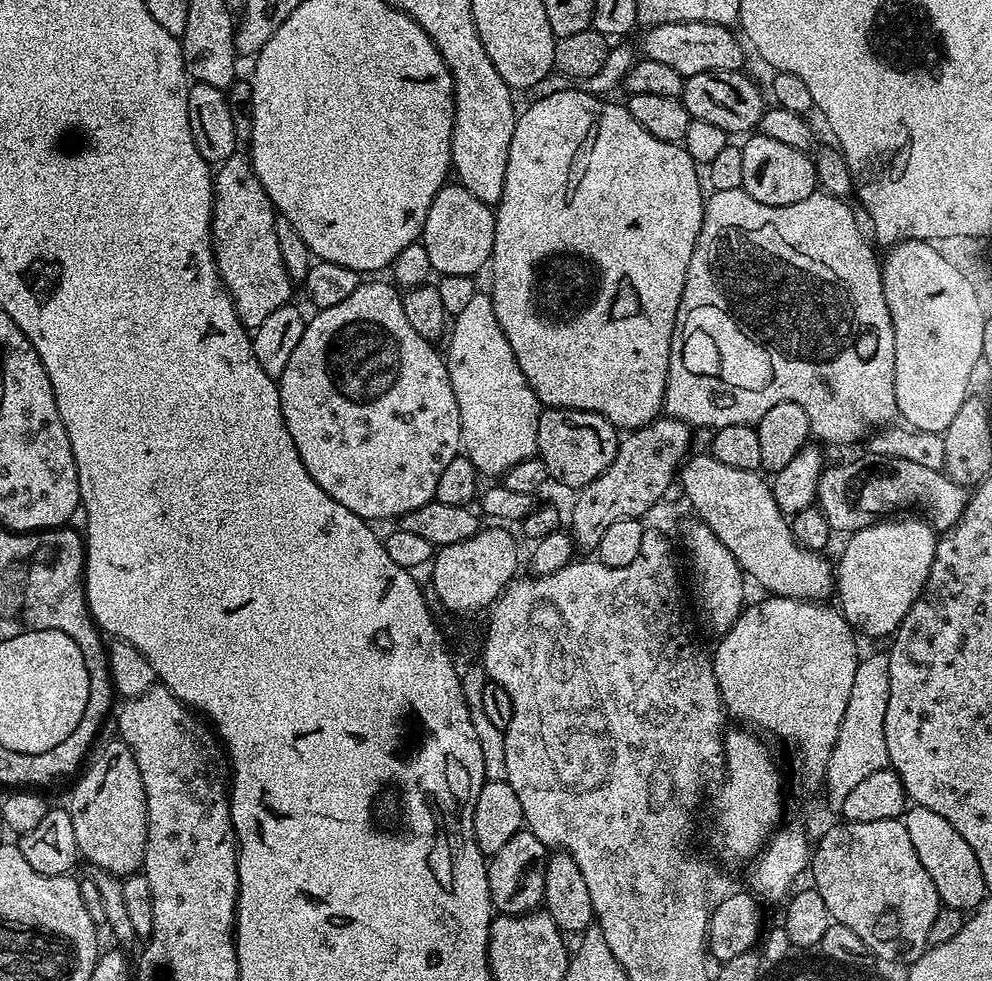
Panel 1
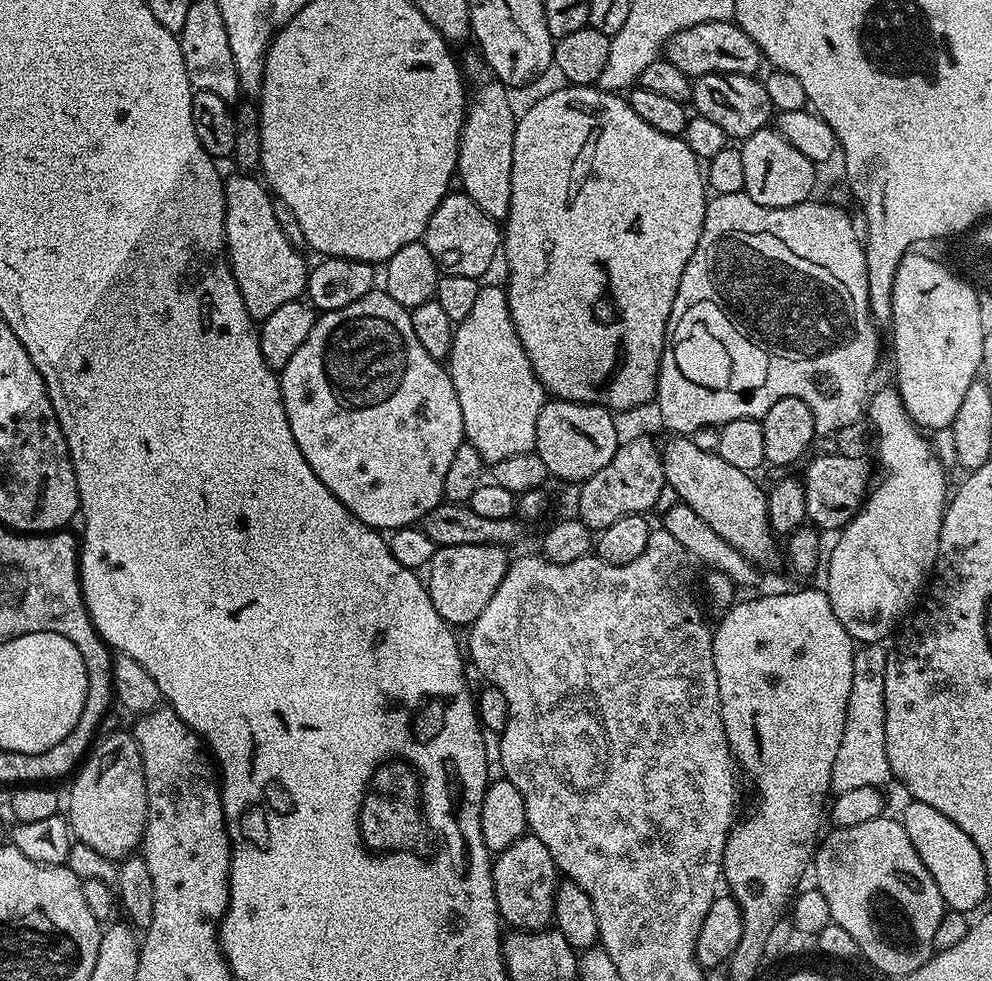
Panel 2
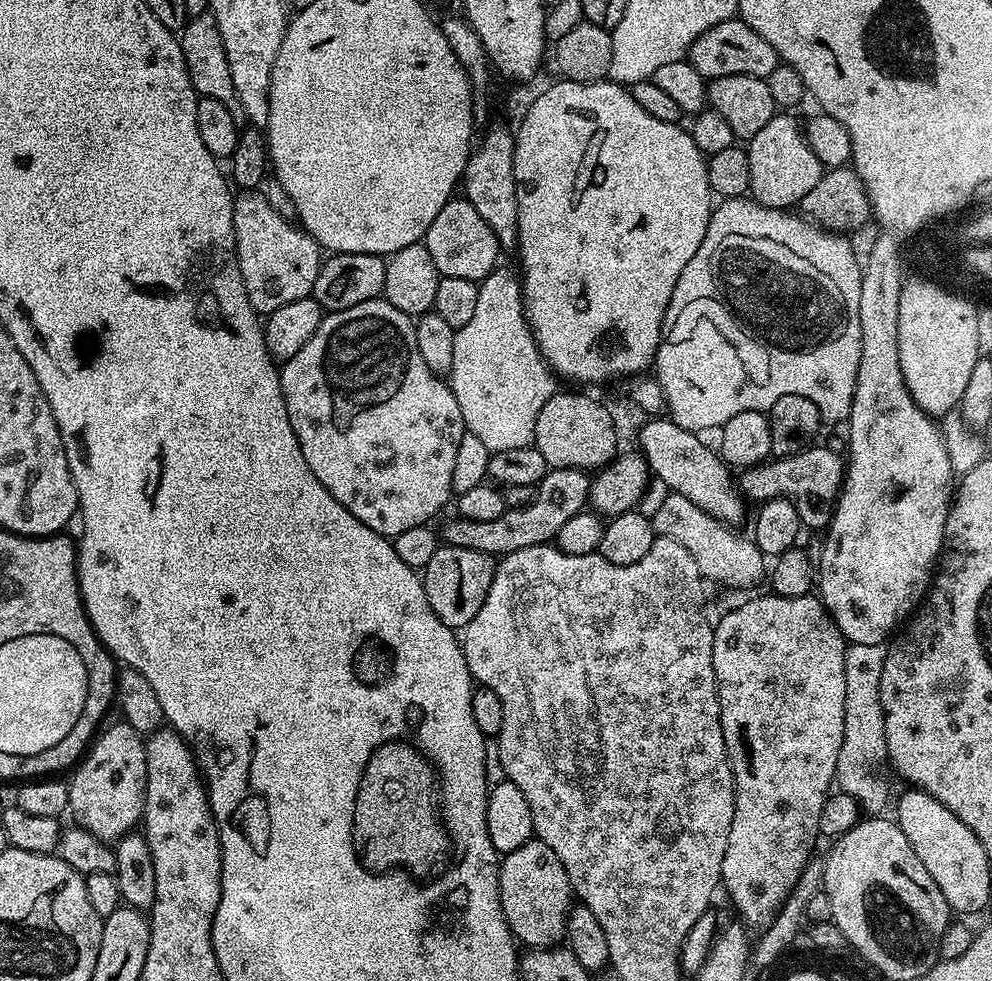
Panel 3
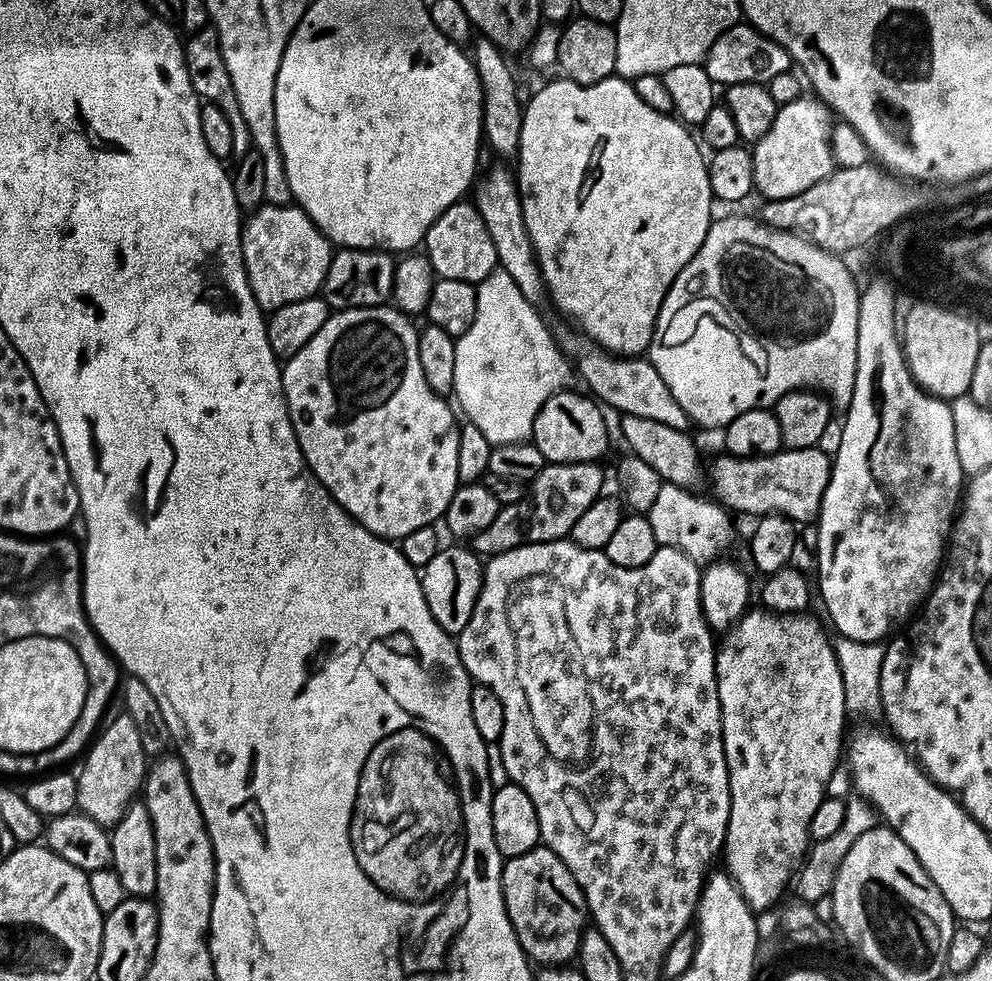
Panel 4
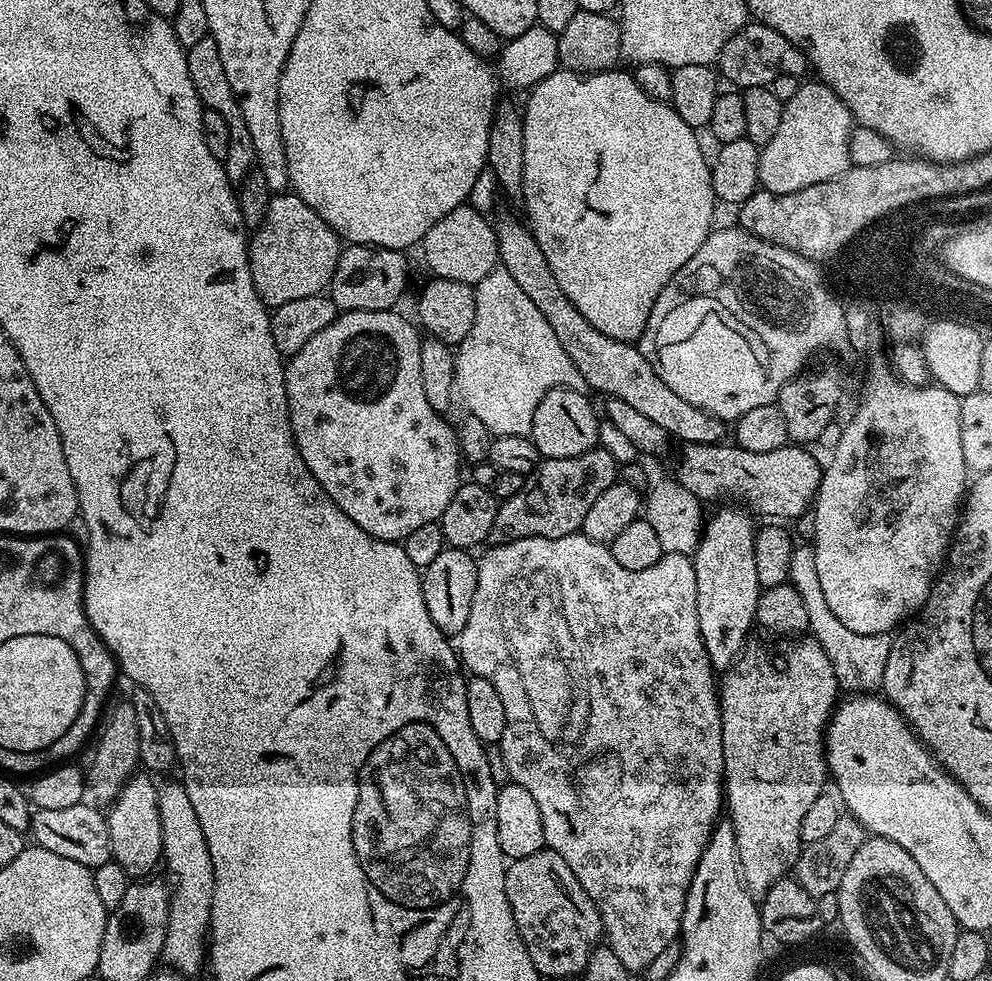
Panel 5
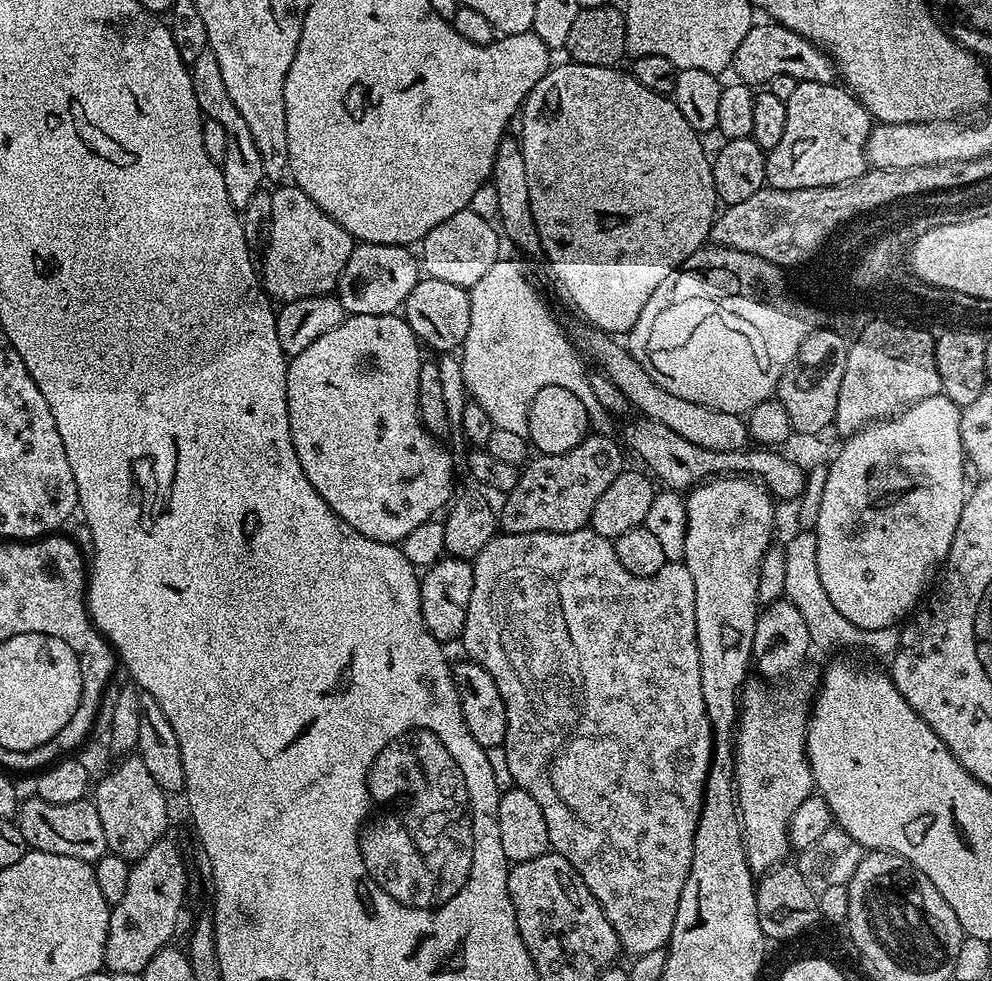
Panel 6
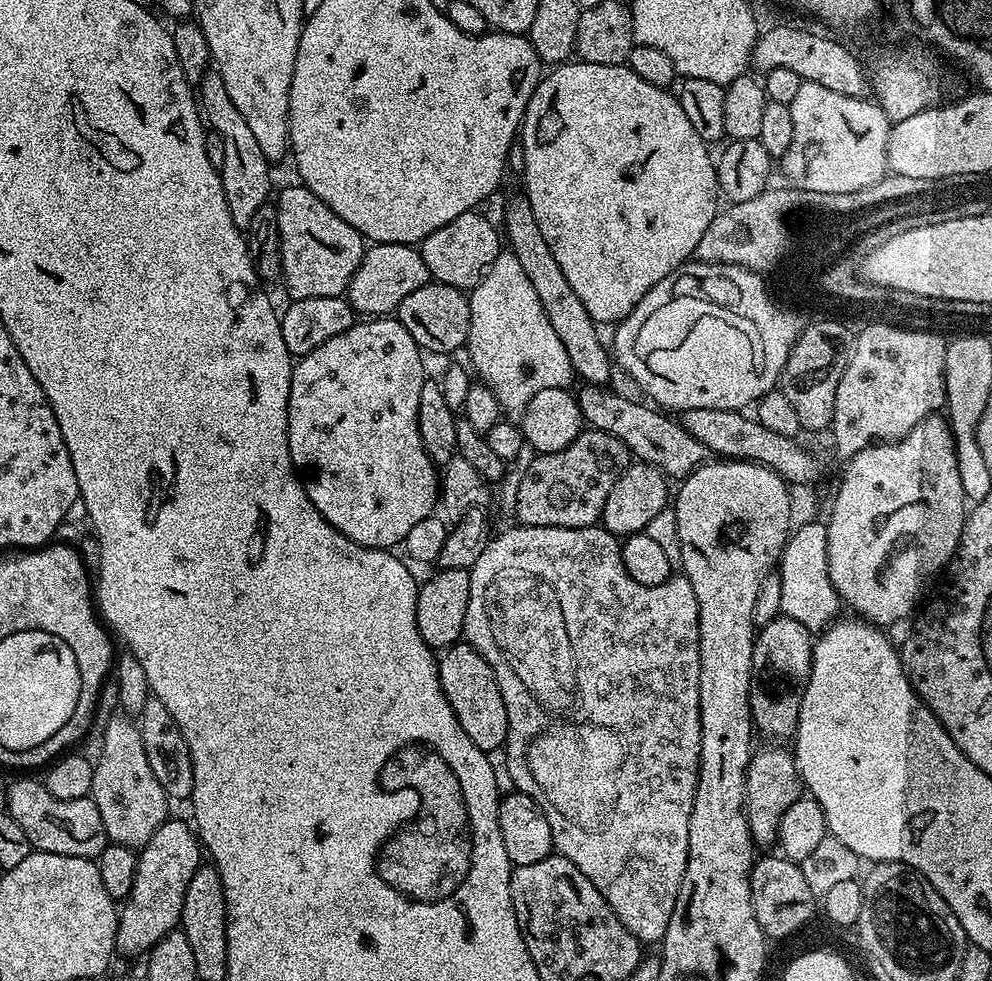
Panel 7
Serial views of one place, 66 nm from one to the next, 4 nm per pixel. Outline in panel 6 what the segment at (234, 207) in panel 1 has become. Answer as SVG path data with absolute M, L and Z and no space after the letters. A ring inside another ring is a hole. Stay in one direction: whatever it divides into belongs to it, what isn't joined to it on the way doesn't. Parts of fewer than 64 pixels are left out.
M288 182L283 186L285 188L275 189L272 192L272 229L270 230L270 238L268 243L264 245L262 249L262 255L264 255L264 268L262 264L262 288L263 291L267 292L269 297L273 301L283 302L289 304L294 302L298 298L310 298L311 296L326 296L337 291L337 284L339 282L339 276L342 274L342 270L346 267L346 262L350 259L350 254L354 247L354 241L352 235L348 233L345 228L338 226L338 222L334 222L334 218L330 218L326 213L324 213L313 200L307 196L307 194L302 191L301 188L296 187L295 184Z

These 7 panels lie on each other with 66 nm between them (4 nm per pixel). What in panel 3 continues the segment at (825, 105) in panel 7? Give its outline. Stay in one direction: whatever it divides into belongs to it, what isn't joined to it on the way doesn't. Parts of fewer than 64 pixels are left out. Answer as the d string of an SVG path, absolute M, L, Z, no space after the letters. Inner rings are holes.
M792 114L772 116L770 122L766 122L766 126L762 126L762 130L758 130L758 134L754 134L751 140L747 141L746 151L750 158L750 186L748 190L751 199L755 200L757 204L763 204L766 208L788 210L799 205L800 200L806 198L806 194L810 194L810 190L814 190L814 186L818 186L818 182L826 171L808 144L807 135L802 131L802 124L799 124Z

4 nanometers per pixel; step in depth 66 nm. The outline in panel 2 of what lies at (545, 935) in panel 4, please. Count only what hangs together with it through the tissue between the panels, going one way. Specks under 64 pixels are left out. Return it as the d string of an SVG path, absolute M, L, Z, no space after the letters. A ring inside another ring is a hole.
M525 834L506 846L492 861L492 885L501 921L516 930L544 930L553 923L556 910L558 869L550 850L537 836Z

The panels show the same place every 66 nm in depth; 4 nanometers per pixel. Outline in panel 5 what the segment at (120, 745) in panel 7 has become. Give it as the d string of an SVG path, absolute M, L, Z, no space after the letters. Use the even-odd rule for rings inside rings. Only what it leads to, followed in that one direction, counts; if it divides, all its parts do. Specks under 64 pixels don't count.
M133 774L122 786L106 812L112 859L130 878L148 878L161 863L162 818L158 814L158 784L151 775Z

